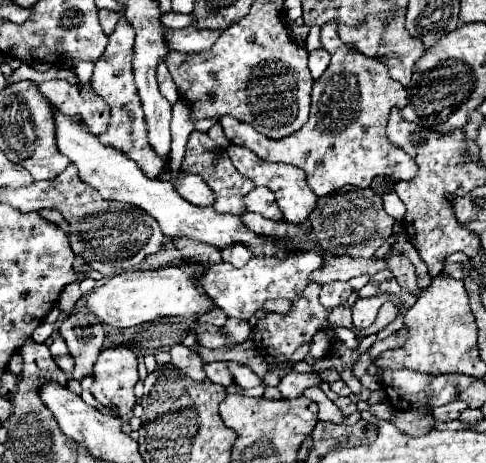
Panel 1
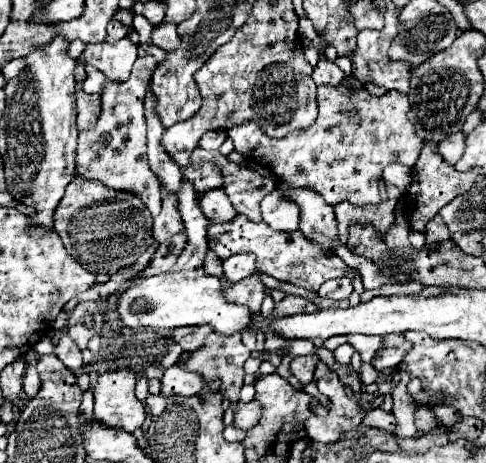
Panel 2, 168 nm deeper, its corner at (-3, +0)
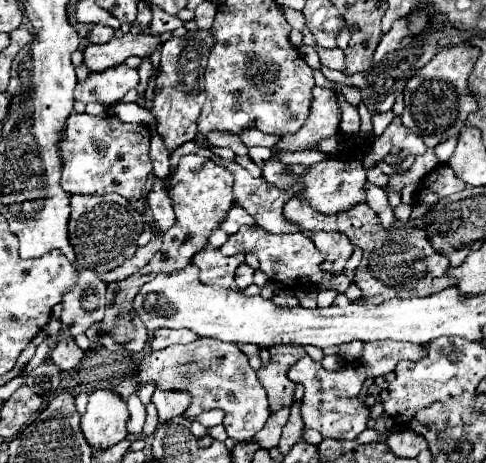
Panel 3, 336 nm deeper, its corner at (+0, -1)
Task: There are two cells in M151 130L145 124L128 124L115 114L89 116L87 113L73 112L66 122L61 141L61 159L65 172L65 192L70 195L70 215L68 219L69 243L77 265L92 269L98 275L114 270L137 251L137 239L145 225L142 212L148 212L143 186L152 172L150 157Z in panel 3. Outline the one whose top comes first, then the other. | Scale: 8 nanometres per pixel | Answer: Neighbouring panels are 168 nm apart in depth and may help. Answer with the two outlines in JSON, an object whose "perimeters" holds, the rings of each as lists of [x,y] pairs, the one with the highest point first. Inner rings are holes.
{"perimeters":[[[[74,111],[66,122],[60,148],[65,192],[90,196],[116,193],[126,198],[138,212],[148,212],[143,186],[152,172],[148,157],[151,137],[149,126],[128,124],[110,112],[107,116],[89,116]]],[[[116,193],[103,196],[74,194],[70,195],[70,207],[68,236],[77,265],[103,275],[135,255],[137,239],[145,225],[142,214],[126,198]]]]}

